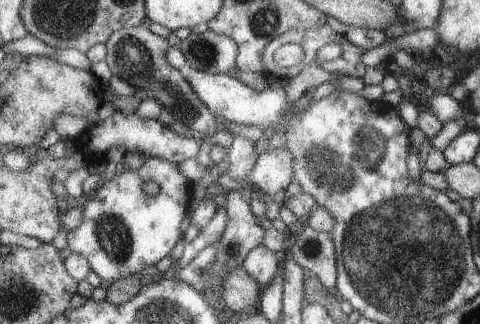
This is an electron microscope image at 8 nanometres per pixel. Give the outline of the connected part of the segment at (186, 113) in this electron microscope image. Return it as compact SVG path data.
M146 24L126 26L111 35L105 46L105 62L112 76L125 81L135 90L149 92L150 98L166 109L174 117L174 121L188 127L194 135L205 133L210 138L215 133L218 120L194 94L187 79L180 75L178 69L167 63L165 56L169 47L166 39L153 35Z

